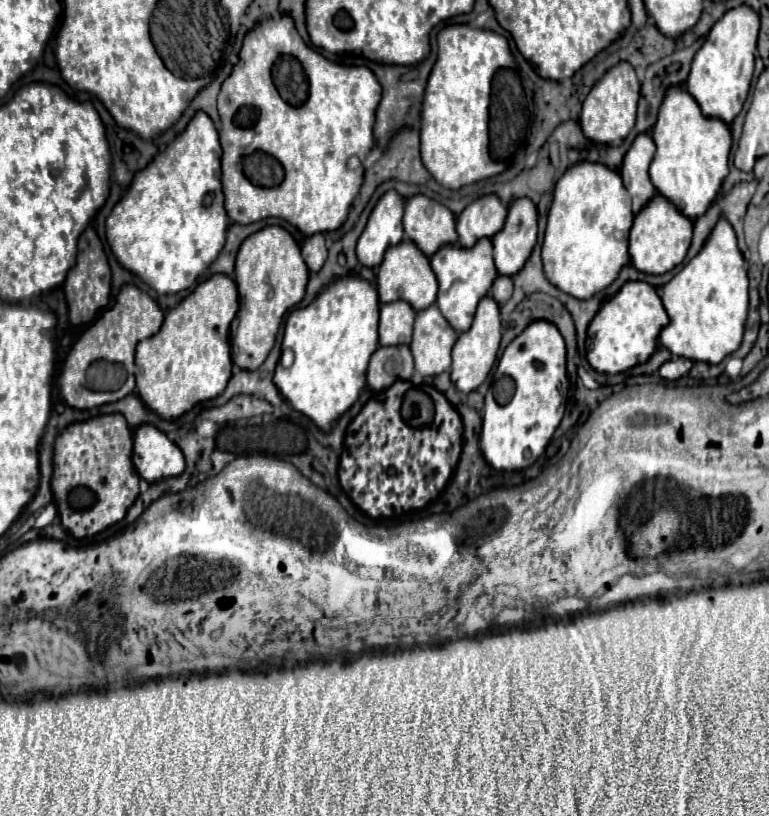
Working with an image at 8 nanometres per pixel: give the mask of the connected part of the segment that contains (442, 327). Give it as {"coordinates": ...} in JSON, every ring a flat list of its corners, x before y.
{"coordinates":[[436,304,418,310,414,322,414,338,410,344,414,368,422,376,436,376,450,368,452,346,458,332,448,324]]}

